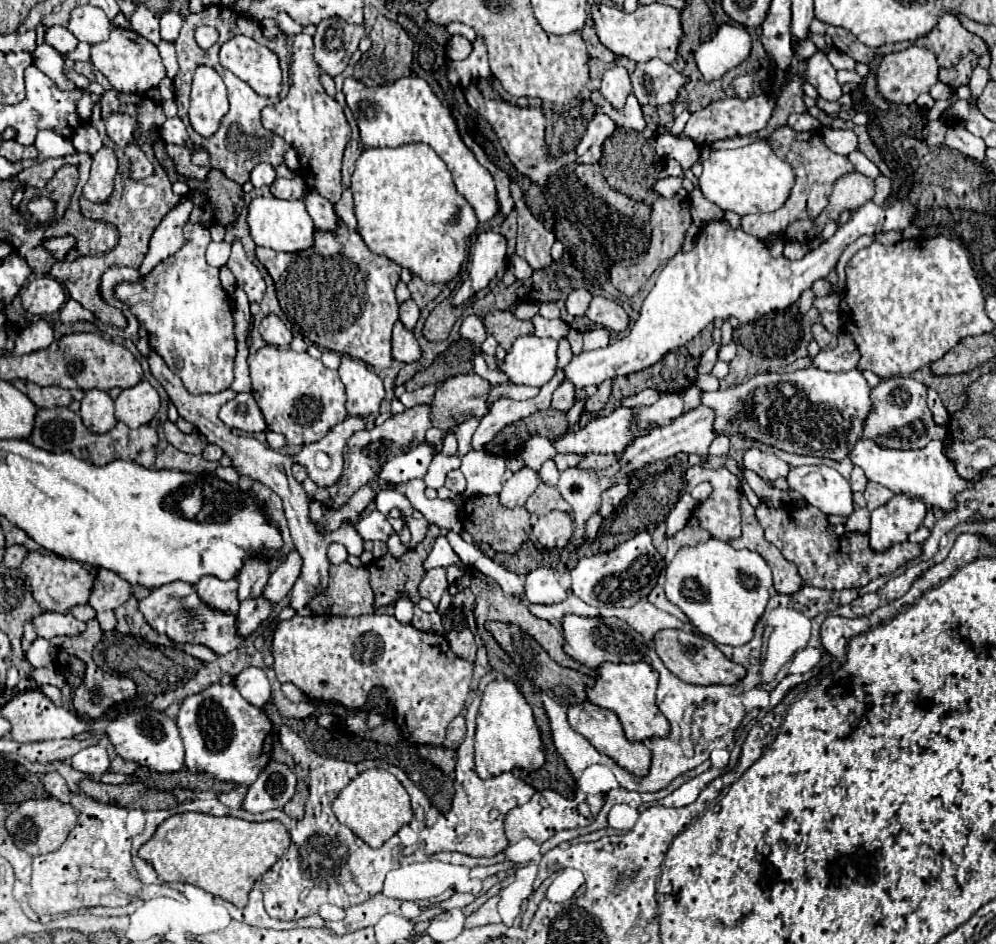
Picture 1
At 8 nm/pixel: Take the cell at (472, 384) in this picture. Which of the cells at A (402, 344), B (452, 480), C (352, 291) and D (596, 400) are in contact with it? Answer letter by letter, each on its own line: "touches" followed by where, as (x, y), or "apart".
A: apart
B: apart
C: apart
D: apart

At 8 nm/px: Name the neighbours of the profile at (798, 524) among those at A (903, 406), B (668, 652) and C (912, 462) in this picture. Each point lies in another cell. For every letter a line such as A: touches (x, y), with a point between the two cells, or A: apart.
A: apart
B: apart
C: apart

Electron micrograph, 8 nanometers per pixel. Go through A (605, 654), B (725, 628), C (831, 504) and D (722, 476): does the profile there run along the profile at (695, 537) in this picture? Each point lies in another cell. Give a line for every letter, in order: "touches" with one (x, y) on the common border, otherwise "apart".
A: apart
B: touches (686, 546)
C: apart
D: touches (701, 524)

